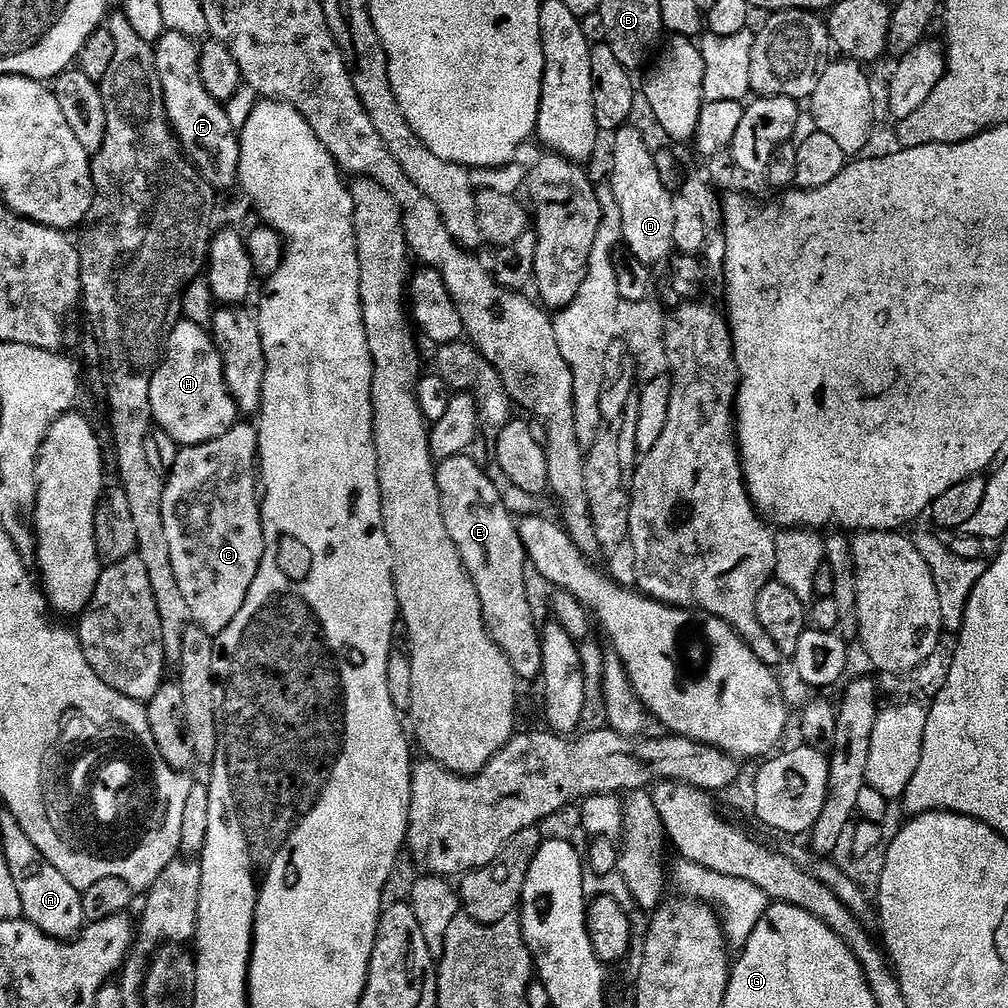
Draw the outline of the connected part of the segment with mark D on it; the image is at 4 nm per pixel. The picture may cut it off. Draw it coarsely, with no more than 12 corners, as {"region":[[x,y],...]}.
{"region":[[614,133],[610,187],[638,262],[674,256],[674,196],[654,148]]}

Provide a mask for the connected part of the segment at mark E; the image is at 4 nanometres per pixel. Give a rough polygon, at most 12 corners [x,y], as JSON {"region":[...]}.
{"region":[[439,461],[442,518],[516,677],[539,681],[528,556],[487,471]]}

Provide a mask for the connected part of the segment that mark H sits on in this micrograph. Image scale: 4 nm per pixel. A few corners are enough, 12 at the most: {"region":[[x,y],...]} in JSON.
{"region":[[181,319],[150,382],[153,421],[185,448],[238,423],[205,325]]}

